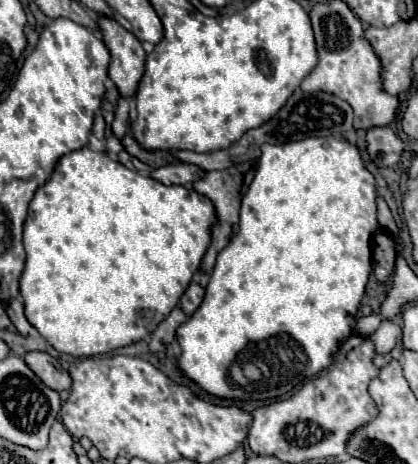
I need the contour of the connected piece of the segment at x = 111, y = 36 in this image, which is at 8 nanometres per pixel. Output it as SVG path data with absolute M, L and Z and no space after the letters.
M99 17L99 27L103 33L103 41L111 53L109 63L109 77L119 89L119 95L123 99L135 97L139 81L145 73L145 51L141 47L141 41L125 31L117 21Z

